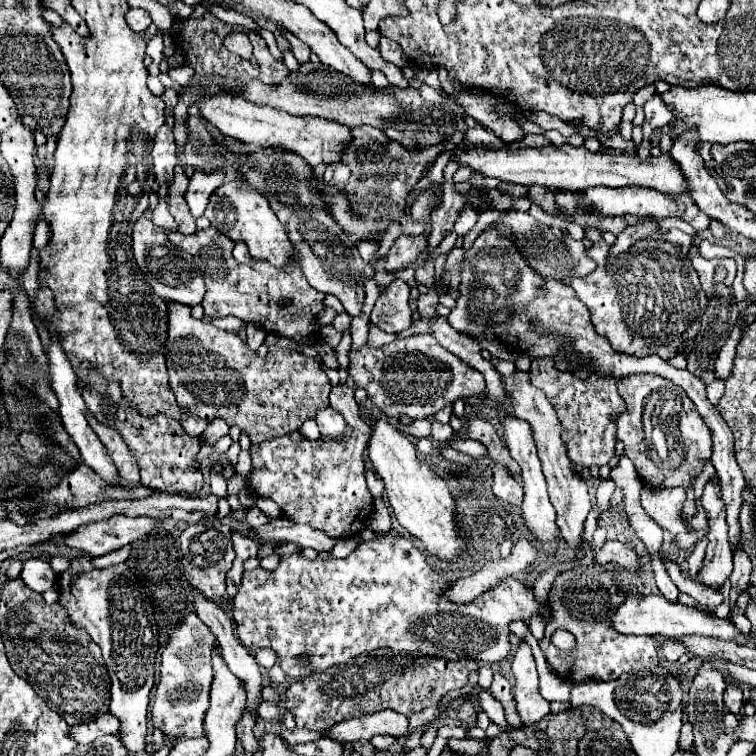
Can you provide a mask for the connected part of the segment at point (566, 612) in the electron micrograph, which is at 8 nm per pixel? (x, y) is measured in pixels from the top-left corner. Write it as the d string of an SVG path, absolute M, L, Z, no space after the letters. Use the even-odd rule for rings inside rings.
M594 563L586 569L576 565L564 573L560 573L550 589L548 605L550 605L550 623L546 625L546 635L540 639L540 649L552 667L552 671L566 683L584 683L588 679L594 681L614 681L624 673L654 669L658 665L658 643L654 637L636 637L618 633L608 621L610 613L624 601L622 593L618 593L622 585L616 579L616 571L604 569ZM558 629L568 629L574 633L578 647L570 655L558 655L558 649L550 643L550 635Z

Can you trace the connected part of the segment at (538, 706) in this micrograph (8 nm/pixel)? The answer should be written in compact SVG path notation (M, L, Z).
M524 639L520 641L518 651L512 659L512 673L516 677L514 701L518 715L526 727L536 727L538 721L550 713L550 703L540 695L536 663L530 645Z

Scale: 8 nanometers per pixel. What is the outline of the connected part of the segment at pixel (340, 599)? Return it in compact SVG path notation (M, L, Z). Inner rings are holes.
M392 529L388 533L380 533L376 541L360 543L344 559L316 557L314 561L310 561L304 559L300 553L294 553L290 557L282 557L278 569L274 571L264 571L262 567L254 571L244 571L240 591L234 597L232 619L238 625L238 639L242 641L242 645L254 651L262 647L272 647L280 657L284 673L292 679L302 679L312 671L348 663L360 653L372 653L380 647L392 649L392 655L434 655L450 661L468 657L482 663L502 661L510 651L510 621L528 621L536 613L548 617L548 605L540 605L534 599L532 589L522 585L522 581L516 577L502 579L492 591L486 591L468 605L456 605L448 599L442 599L440 591L444 587L446 579L440 573L432 571L412 539L402 537L400 531ZM304 653L310 657L308 667L296 663L296 657Z

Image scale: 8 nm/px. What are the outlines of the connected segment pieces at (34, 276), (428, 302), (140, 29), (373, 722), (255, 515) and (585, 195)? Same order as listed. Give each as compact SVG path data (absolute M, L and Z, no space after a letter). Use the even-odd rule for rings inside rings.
M34 257L30 259L30 265L28 265L26 273L20 277L20 283L26 289L28 297L32 299L36 295L36 289L38 289L38 261Z
M430 289L426 295L418 297L416 305L418 305L418 313L422 317L436 317L436 307L434 305L438 305L438 295Z
M130 9L130 11L126 13L126 21L128 21L128 25L130 25L136 33L144 33L144 31L148 29L148 25L152 23L152 17L150 17L150 13L144 11L144 9Z
M382 709L366 717L352 717L350 721L342 721L334 725L334 729L330 729L326 735L344 743L354 743L370 741L374 735L390 735L394 739L402 739L410 735L408 729L410 729L408 717L392 709Z
M254 505L254 507L250 507L250 509L246 511L246 523L248 523L250 527L254 527L254 529L256 529L256 527L266 525L268 521L270 521L270 519L268 519L268 517L266 517L266 515L256 507L256 505Z
M594 187L594 189L584 189L582 193L578 191L562 191L556 193L556 217L560 219L574 219L574 217L596 217L596 219L608 219L608 217L618 217L618 215L656 215L656 217L666 217L666 215L682 215L696 231L706 231L710 219L706 213L702 213L694 199L690 195L664 195L658 193L656 189L648 187L620 187L620 189L610 189L610 187Z

